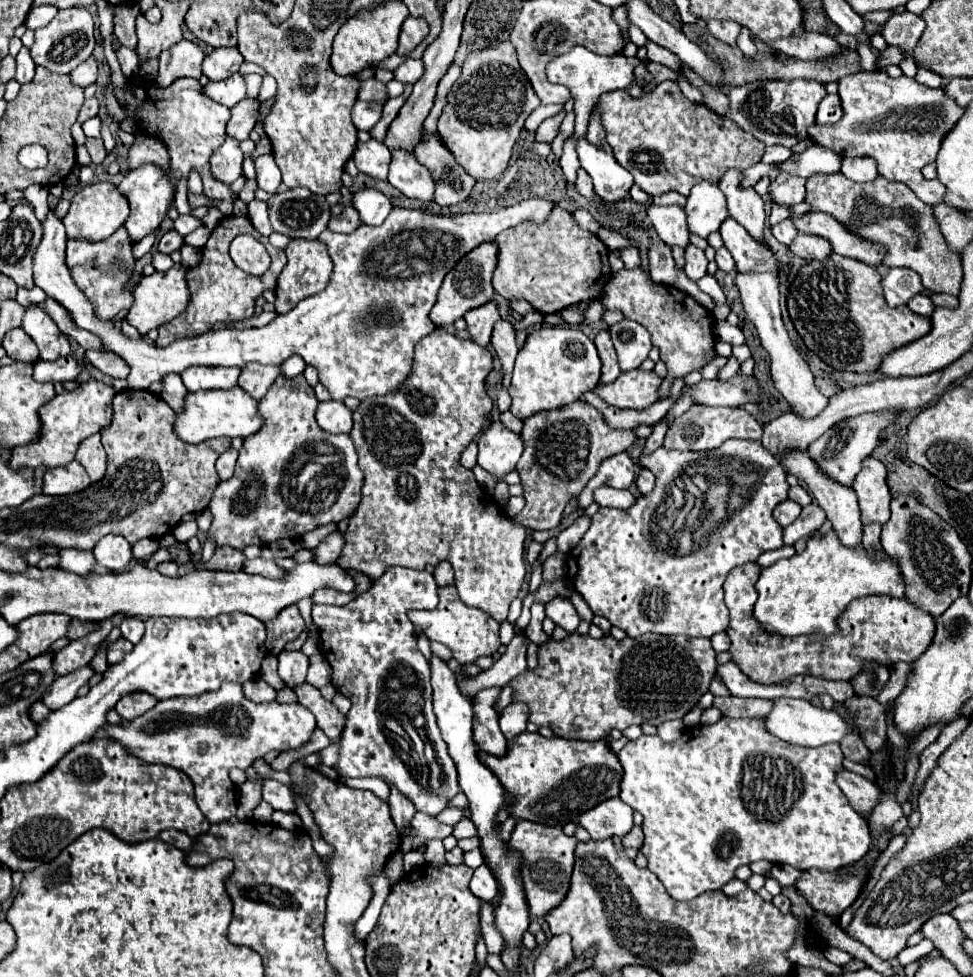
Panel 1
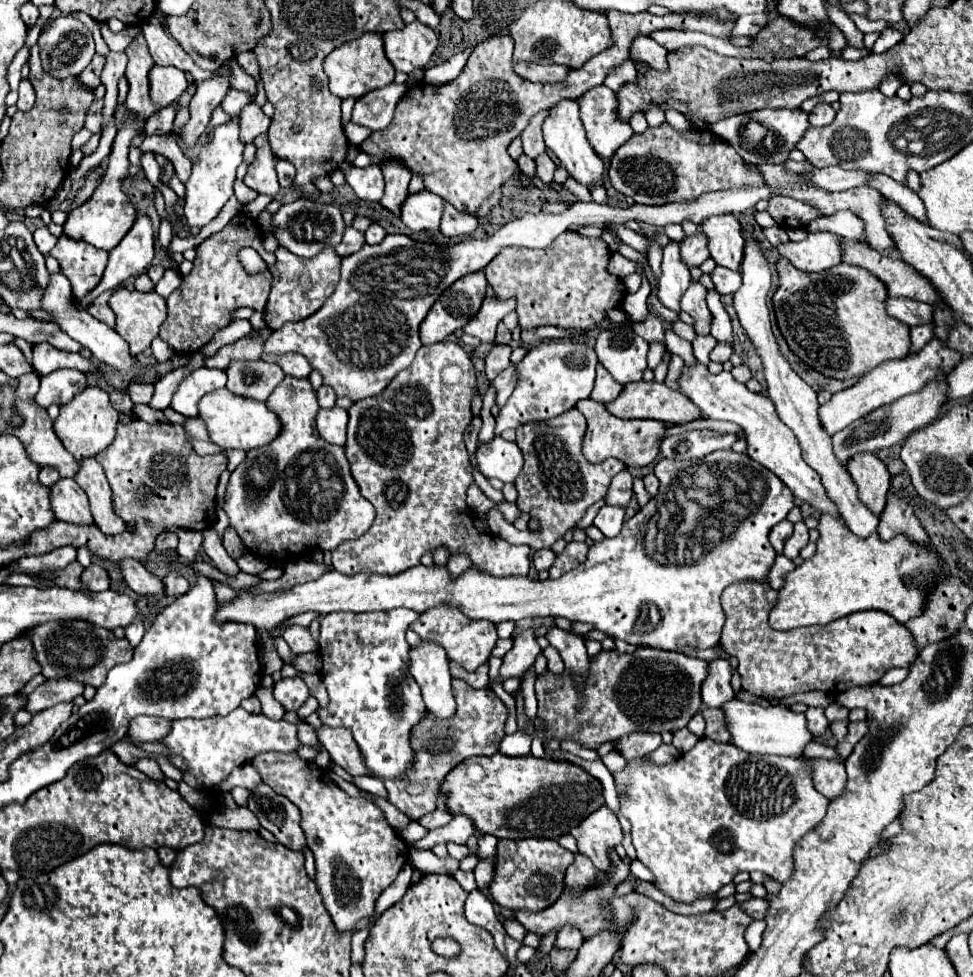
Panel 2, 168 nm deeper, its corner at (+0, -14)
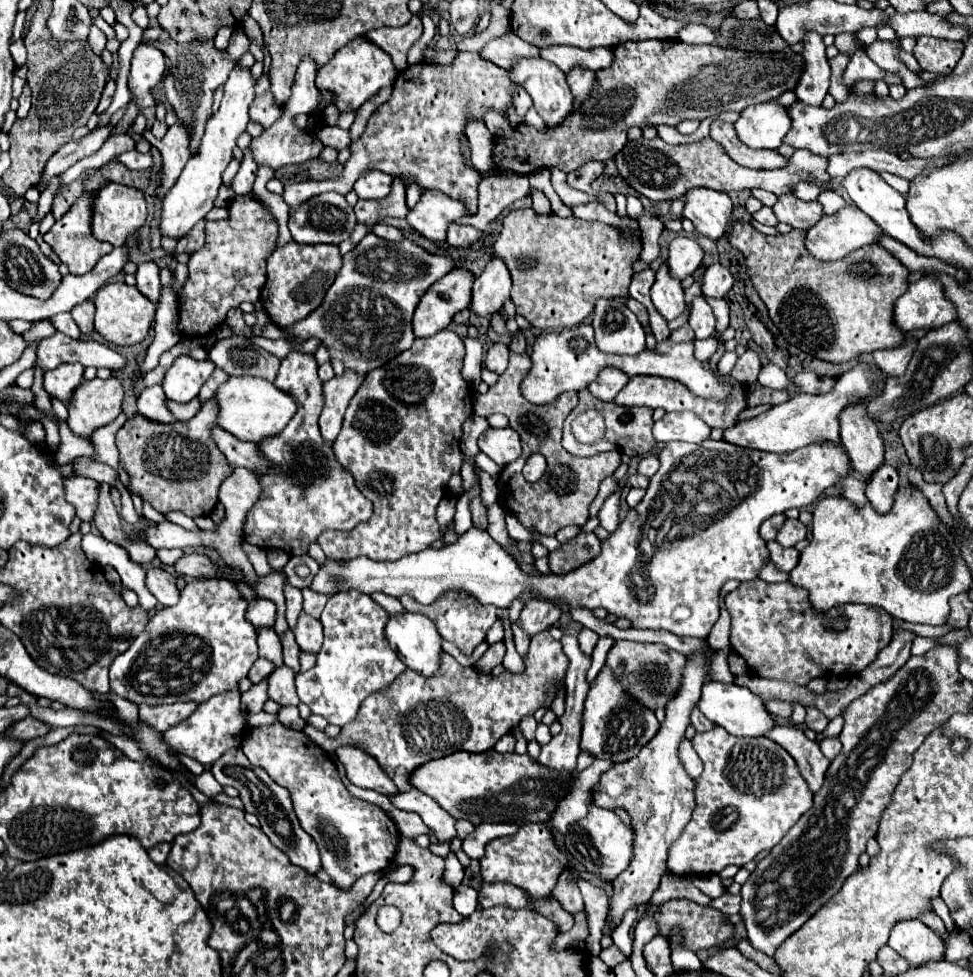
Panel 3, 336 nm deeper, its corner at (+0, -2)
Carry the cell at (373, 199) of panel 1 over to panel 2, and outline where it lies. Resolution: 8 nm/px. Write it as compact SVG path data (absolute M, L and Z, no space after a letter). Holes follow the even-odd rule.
M372 223L372 225L368 227L368 231L366 231L366 243L368 243L368 245L380 243L384 237L386 237L386 231L384 231L380 225L376 225L376 223Z

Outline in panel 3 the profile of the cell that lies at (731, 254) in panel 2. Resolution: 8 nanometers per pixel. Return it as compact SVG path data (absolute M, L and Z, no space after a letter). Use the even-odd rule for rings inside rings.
M694 189L686 193L686 211L696 231L712 241L722 239L728 229L734 225L732 219L732 199L726 193L710 191L710 189Z

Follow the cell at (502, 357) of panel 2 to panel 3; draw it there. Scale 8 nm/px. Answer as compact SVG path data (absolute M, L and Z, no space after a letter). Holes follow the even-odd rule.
M494 343L484 359L486 369L494 371L494 373L504 373L508 367L508 345L506 343Z

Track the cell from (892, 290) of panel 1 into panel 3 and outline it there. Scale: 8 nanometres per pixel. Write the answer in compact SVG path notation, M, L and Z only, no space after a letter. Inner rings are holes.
M928 277L910 279L908 289L894 303L894 323L902 331L936 329L950 321L956 321L952 303L942 295L942 287Z

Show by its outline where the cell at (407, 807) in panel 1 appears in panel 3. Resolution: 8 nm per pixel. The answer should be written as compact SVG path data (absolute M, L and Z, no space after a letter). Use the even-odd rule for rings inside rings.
M548 631L534 635L524 665L524 675L504 671L500 677L492 677L462 667L452 655L444 653L440 673L434 675L434 679L422 679L416 671L406 669L406 675L400 675L394 681L394 687L390 687L394 715L386 715L386 711L390 711L386 695L370 695L370 699L362 703L362 715L358 715L350 727L344 727L336 739L328 739L324 731L310 725L306 725L304 733L324 751L356 743L378 759L382 771L394 781L398 791L412 791L410 777L420 765L452 755L460 749L472 753L490 751L502 735L520 723L524 715L552 703L556 681L564 681L566 673L566 655L562 653L560 641L552 639Z

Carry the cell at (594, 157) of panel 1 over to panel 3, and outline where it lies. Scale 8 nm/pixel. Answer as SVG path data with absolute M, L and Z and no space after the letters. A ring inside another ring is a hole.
M520 59L520 63L516 63L512 69L512 79L518 81L532 97L534 101L534 109L538 111L538 115L544 119L546 125L556 127L562 125L564 119L568 119L574 113L574 95L566 83L566 75L552 63L544 61L544 59Z

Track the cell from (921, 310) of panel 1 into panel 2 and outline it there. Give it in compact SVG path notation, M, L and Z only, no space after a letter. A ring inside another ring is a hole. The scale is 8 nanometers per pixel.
M918 325L910 329L910 339L912 339L910 353L918 353L932 339L932 329L934 325Z

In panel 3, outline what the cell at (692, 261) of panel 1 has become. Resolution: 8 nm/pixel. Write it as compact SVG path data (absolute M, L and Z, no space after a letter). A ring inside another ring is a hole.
M698 295L698 297L694 297L690 309L692 309L692 313L690 313L690 321L688 323L694 329L696 339L710 337L714 333L714 323L716 323L712 307L706 303L706 299L702 295Z

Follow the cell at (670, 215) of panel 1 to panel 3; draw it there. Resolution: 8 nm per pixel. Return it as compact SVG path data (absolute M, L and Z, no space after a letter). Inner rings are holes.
M662 261L660 269L656 271L656 281L652 285L652 303L666 321L676 319L686 309L684 289L680 281L670 273L666 261Z

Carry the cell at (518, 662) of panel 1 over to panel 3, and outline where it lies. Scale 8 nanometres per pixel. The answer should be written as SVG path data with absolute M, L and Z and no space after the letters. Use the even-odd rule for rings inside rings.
M530 599L526 601L520 613L520 627L534 637L536 633L552 627L560 619L560 607L554 603L546 603L546 599Z

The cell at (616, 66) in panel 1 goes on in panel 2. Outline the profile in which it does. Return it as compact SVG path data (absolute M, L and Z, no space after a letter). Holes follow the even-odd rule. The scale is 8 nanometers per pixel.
M512 61L514 73L532 83L558 83L568 75L568 67L564 65L538 65L538 63L522 63Z

